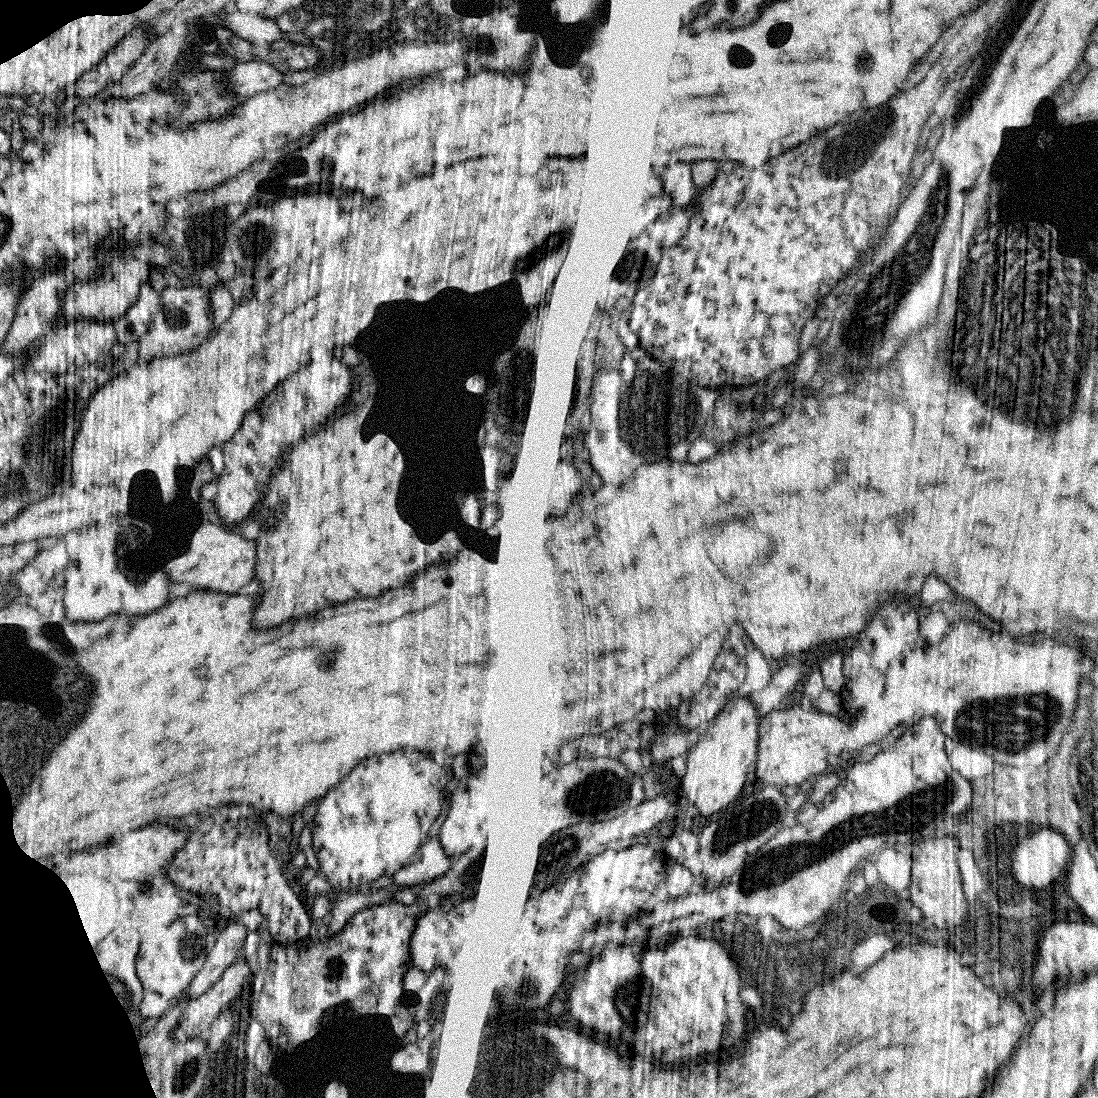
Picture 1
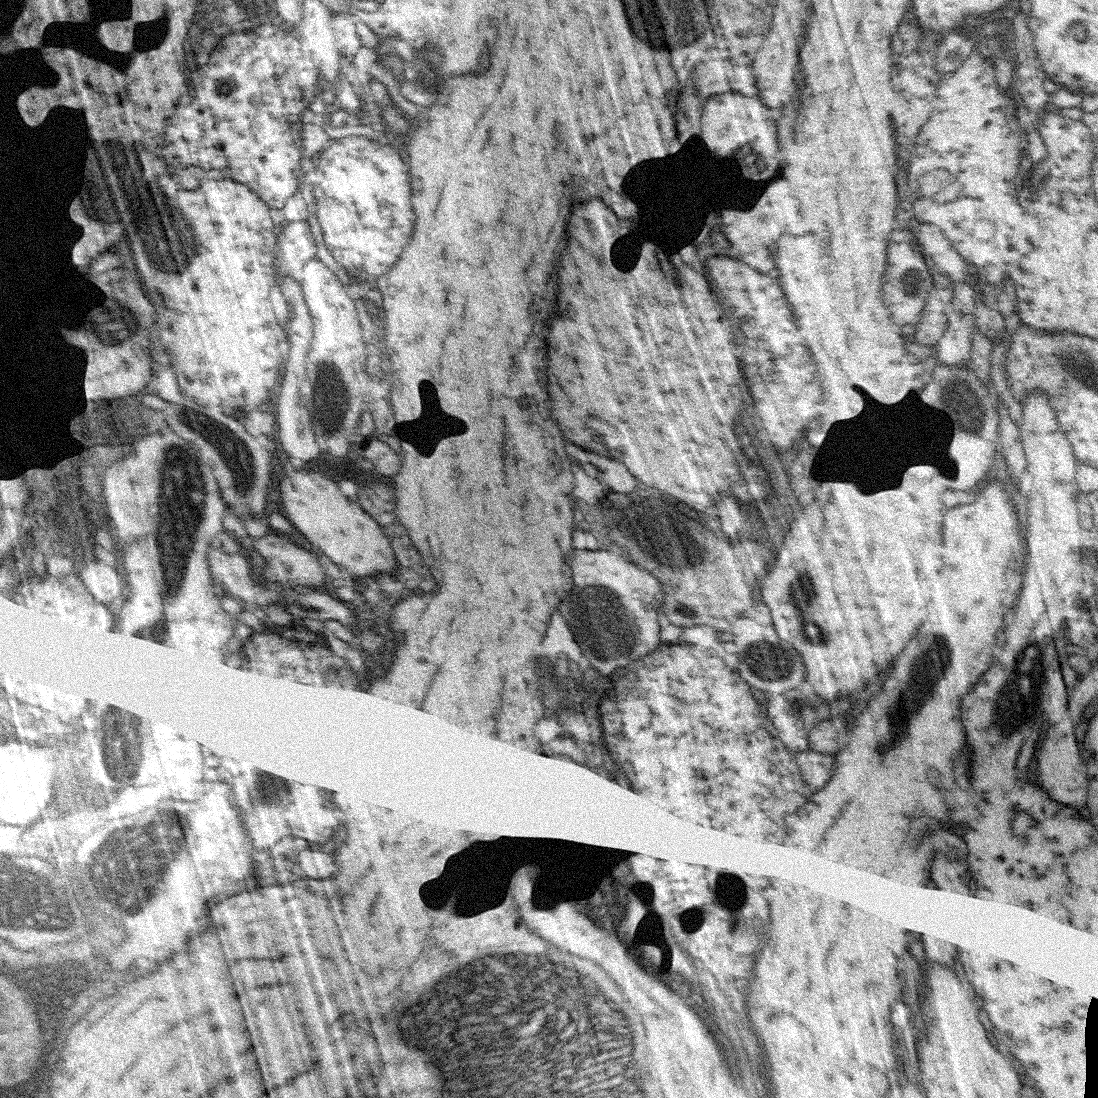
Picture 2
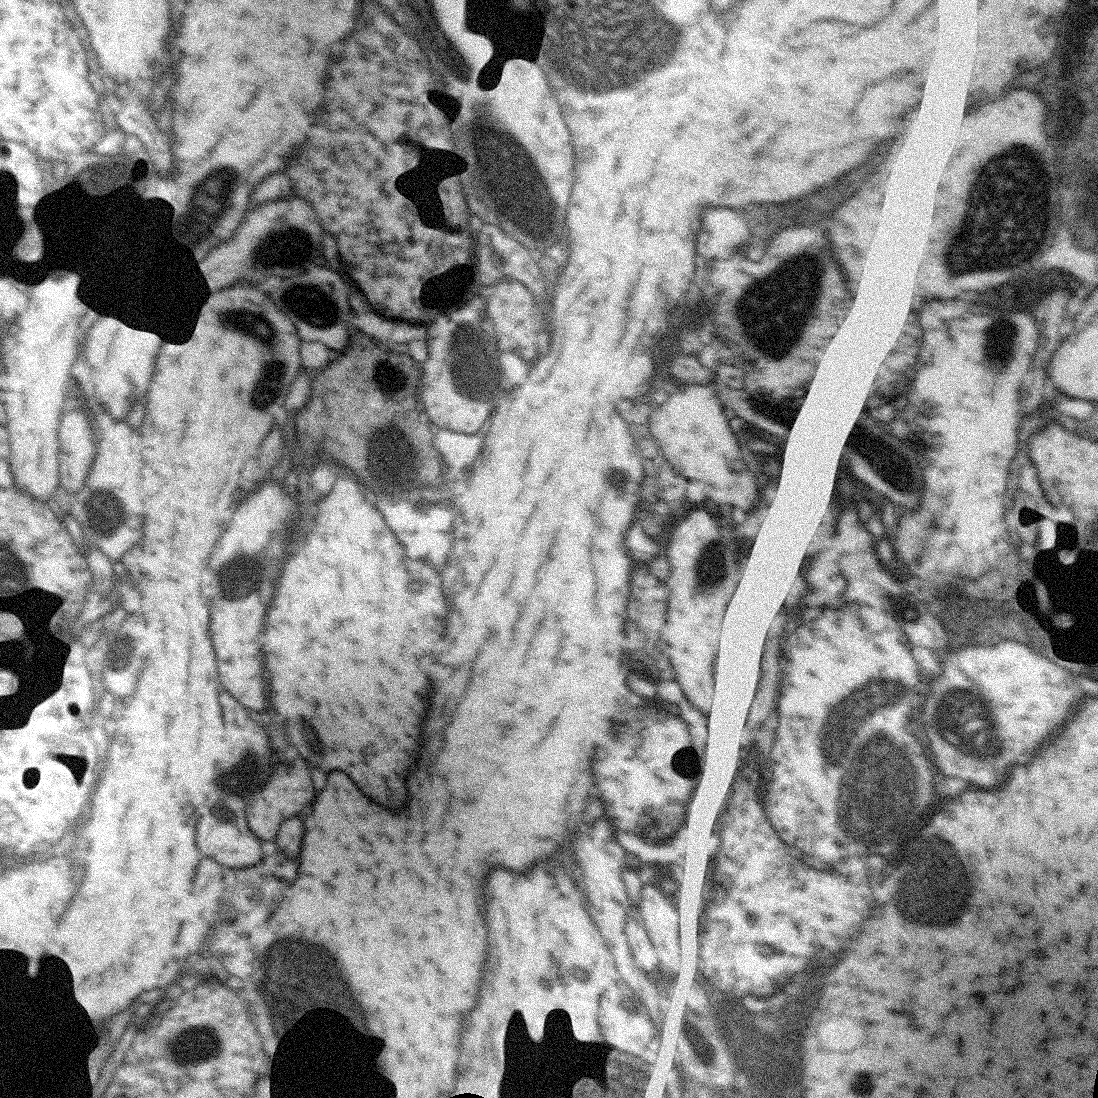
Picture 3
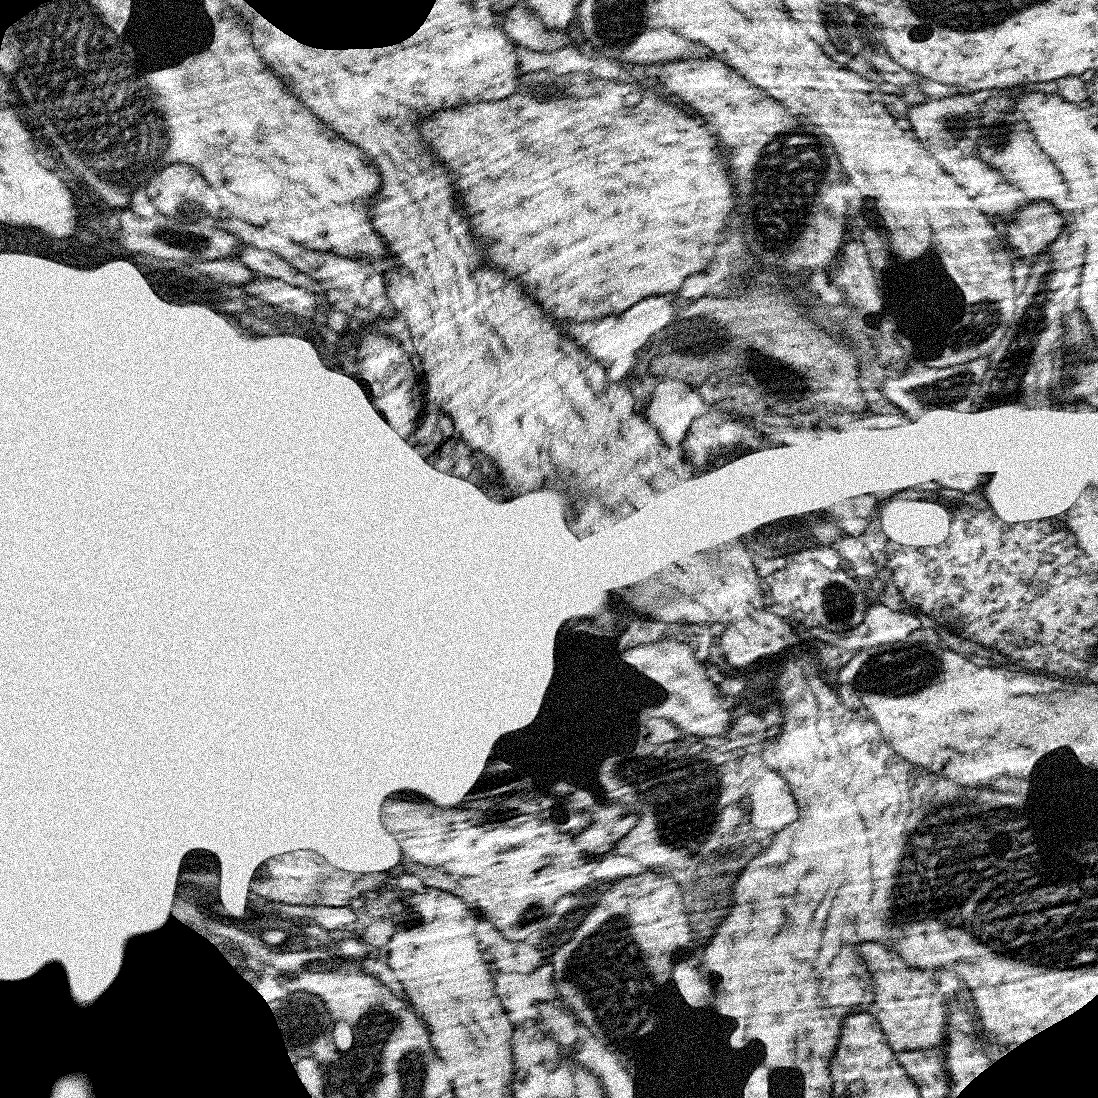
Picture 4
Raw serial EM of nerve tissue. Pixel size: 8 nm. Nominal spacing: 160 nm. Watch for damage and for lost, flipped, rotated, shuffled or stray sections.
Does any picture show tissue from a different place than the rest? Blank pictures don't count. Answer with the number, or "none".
none

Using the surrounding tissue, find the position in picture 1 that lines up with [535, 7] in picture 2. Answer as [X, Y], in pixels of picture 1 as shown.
[107, 819]

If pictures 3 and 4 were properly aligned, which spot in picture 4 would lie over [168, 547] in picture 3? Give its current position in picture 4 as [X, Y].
[886, 128]

